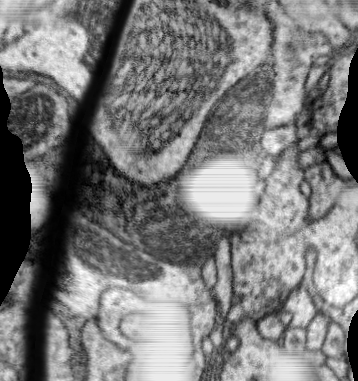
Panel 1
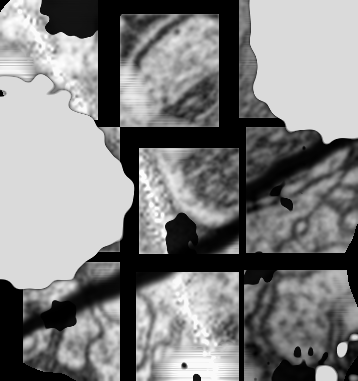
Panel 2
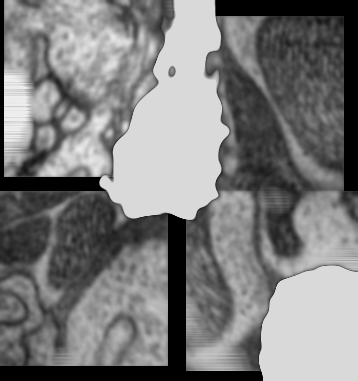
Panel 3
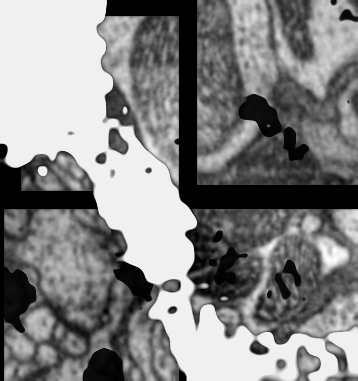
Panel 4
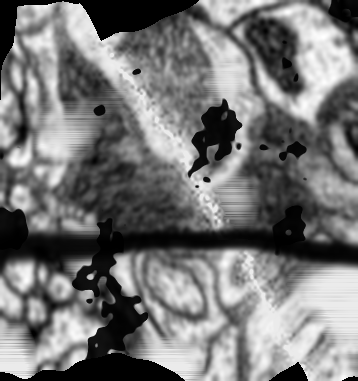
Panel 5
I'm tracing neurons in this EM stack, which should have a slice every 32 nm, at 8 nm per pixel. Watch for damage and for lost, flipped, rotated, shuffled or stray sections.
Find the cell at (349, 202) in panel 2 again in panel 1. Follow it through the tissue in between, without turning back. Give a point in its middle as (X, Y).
(310, 158)

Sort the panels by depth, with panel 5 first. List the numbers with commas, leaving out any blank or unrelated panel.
5, 4, 3, 1, 2

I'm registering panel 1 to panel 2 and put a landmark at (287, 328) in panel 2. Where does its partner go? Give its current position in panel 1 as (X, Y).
(328, 273)

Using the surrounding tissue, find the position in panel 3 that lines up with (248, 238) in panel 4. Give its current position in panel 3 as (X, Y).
(39, 198)

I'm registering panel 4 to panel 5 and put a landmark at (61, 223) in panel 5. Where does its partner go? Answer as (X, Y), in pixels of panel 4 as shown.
(75, 213)

